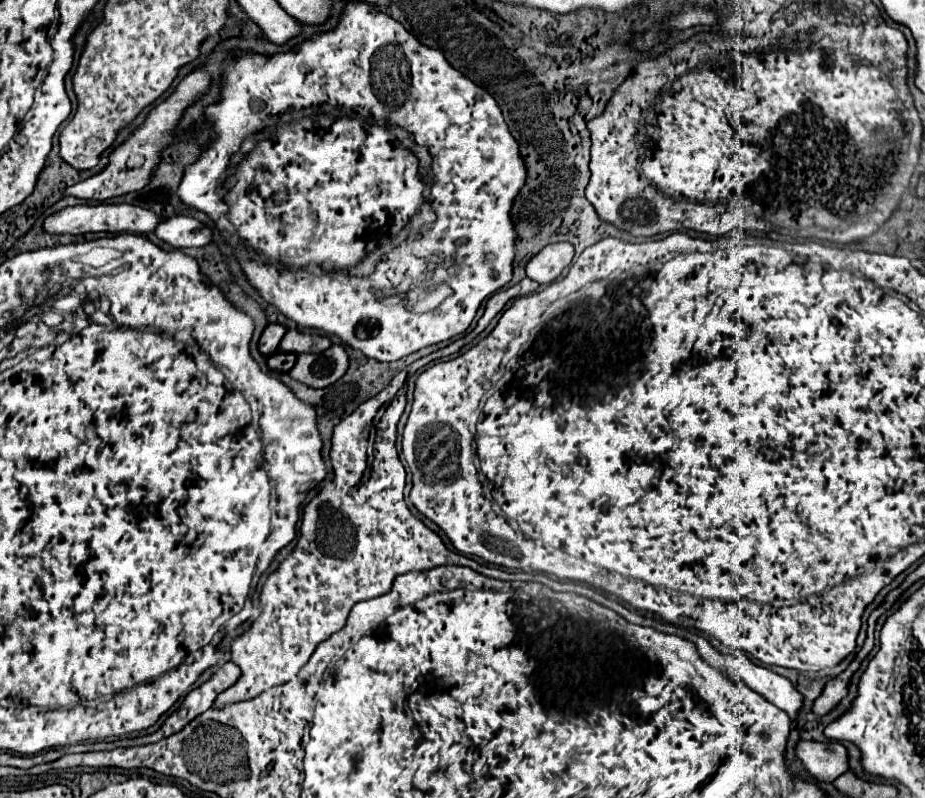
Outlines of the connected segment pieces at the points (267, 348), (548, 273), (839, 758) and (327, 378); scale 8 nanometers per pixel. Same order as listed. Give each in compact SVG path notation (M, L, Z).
M269 324L265 328L265 332L261 334L261 338L259 338L259 350L261 350L261 354L265 354L265 356L275 354L277 348L279 348L281 338L285 336L285 332L287 332L285 326L281 326L281 324Z
M567 242L549 244L539 252L539 256L531 258L527 264L527 276L539 284L549 284L561 276L561 272L571 264L573 248Z
M801 740L797 744L797 756L807 770L821 782L833 782L837 776L849 770L847 748L839 742L813 742Z
M333 344L321 354L301 354L289 374L311 388L327 388L335 384L347 372L347 368L349 356L343 344Z

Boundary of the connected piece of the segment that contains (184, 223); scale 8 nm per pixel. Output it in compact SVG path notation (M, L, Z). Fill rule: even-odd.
M171 216L169 220L157 226L155 234L157 238L171 244L173 248L207 246L213 240L211 228L203 226L199 220L189 218L189 216Z

